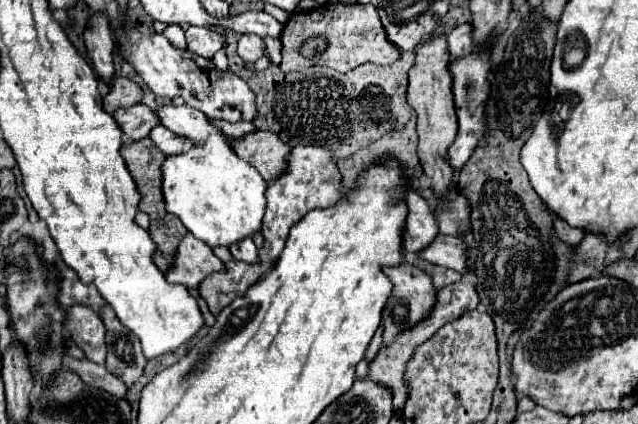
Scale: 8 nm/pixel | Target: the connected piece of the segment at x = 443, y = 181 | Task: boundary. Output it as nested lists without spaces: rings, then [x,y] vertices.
[[[435,36],[429,42],[421,44],[417,48],[415,64],[411,66],[409,72],[409,90],[407,90],[409,106],[417,112],[417,132],[419,132],[417,154],[425,174],[431,178],[431,190],[437,196],[447,194],[453,178],[453,168],[447,162],[447,148],[449,144],[453,144],[457,134],[457,116],[455,116],[455,102],[451,92],[449,64],[451,64],[451,56],[447,52],[445,36]]]

